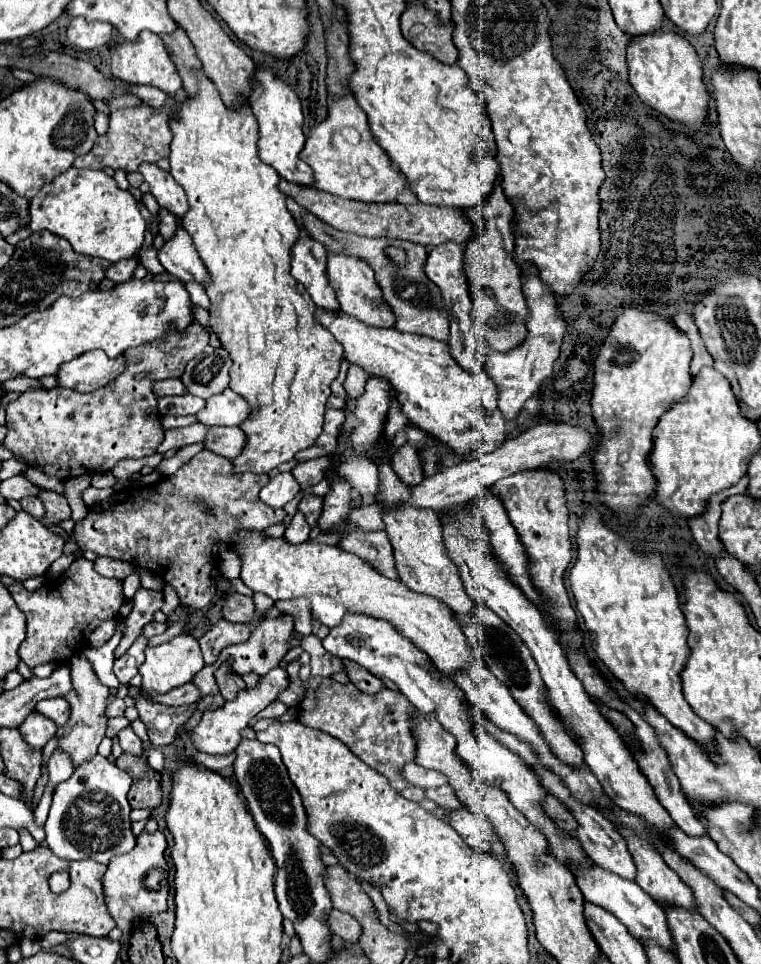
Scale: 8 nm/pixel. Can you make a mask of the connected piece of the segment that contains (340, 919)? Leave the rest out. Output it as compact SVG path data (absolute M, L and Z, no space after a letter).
M332 910L328 916L328 928L332 934L338 934L344 942L358 942L360 924L356 922L354 916L350 916L346 912Z

